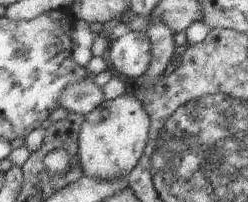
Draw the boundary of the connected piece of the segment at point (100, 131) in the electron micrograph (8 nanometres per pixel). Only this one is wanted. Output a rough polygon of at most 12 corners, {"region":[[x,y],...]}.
{"region":[[133,92],[85,115],[83,176],[120,179],[138,164],[150,119]]}

